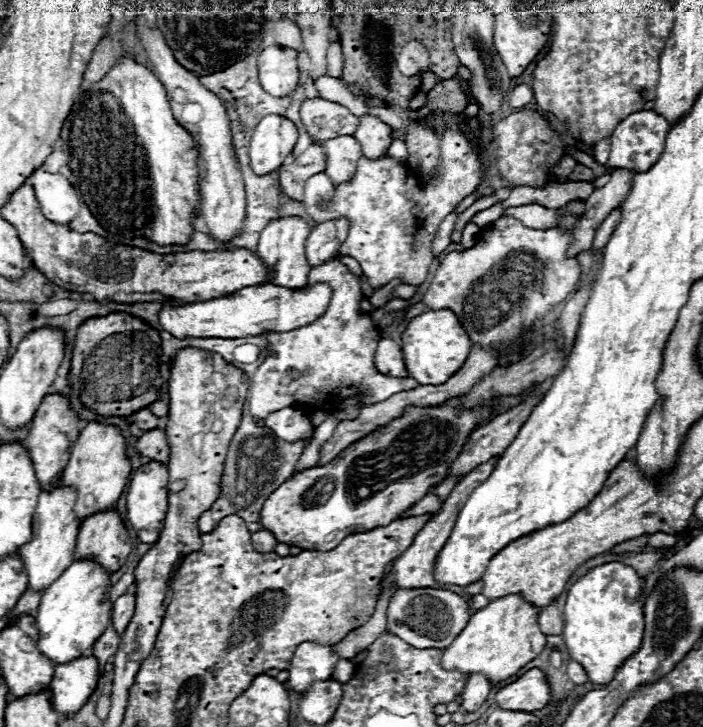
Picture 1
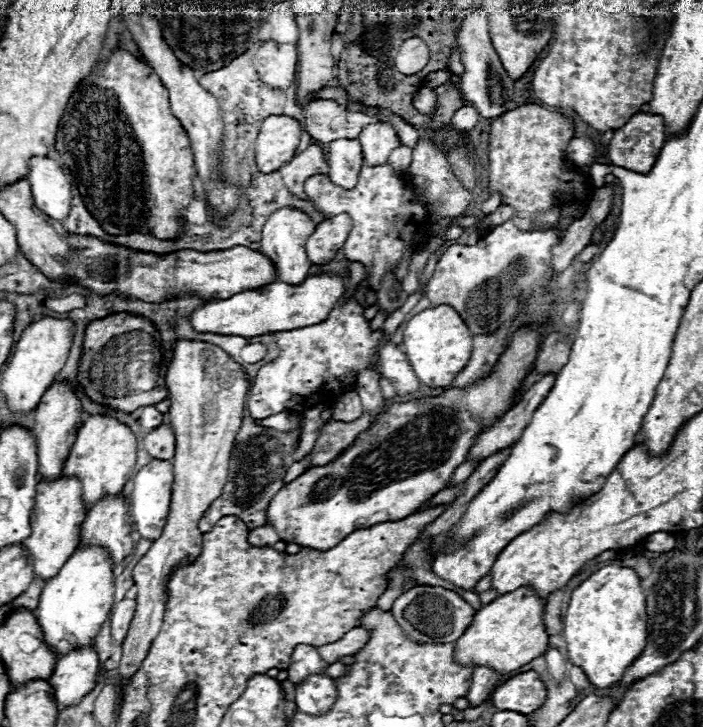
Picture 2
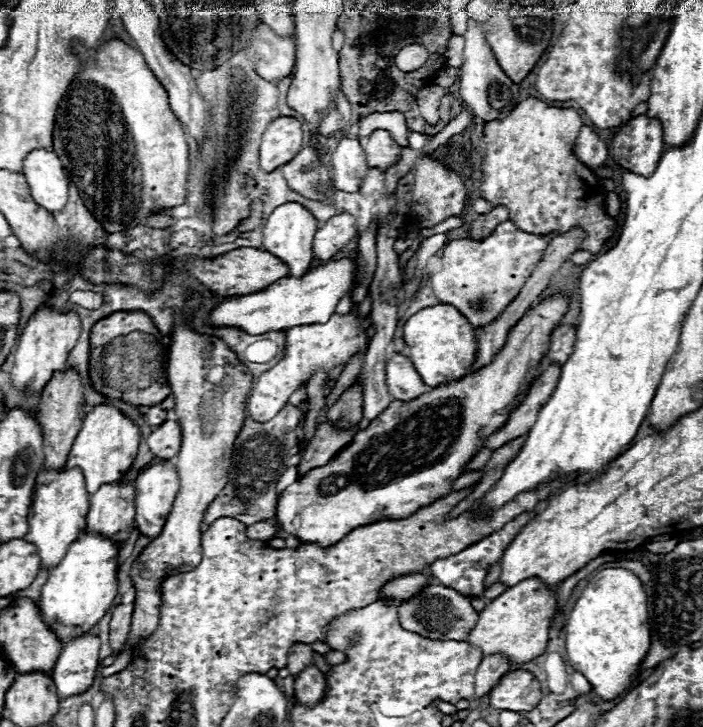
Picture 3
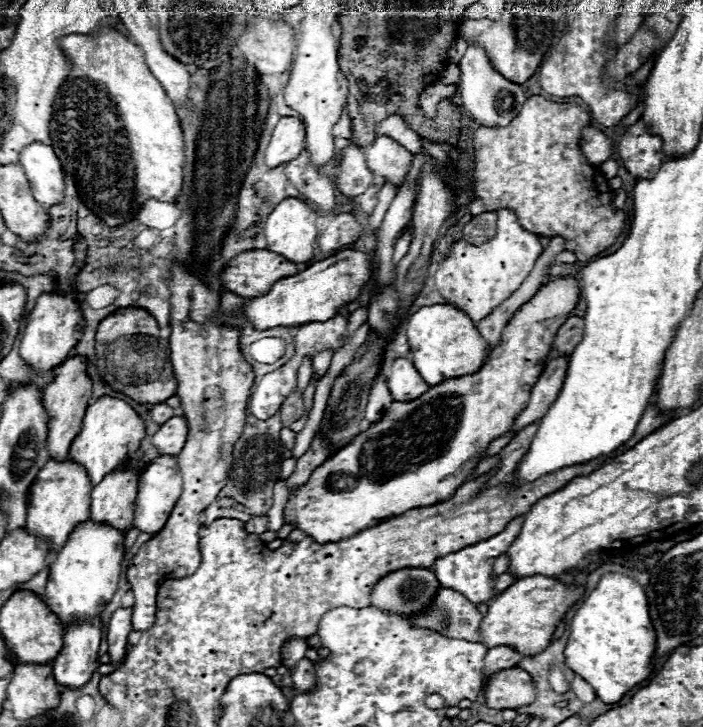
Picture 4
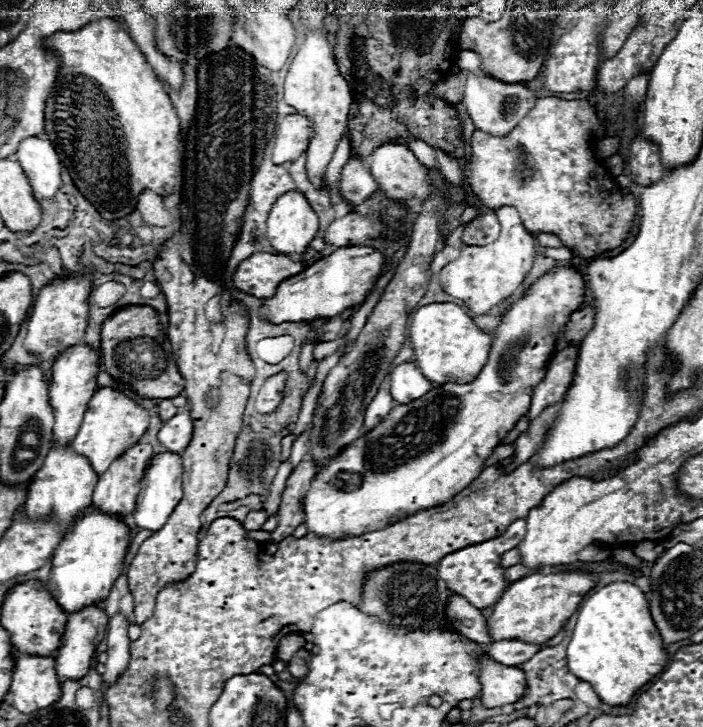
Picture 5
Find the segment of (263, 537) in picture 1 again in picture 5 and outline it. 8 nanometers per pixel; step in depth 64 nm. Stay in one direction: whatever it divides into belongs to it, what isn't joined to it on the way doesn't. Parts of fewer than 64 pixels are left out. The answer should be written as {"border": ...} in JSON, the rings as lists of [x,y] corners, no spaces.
{"border":[[[254,510],[254,512],[248,512],[246,514],[246,520],[242,522],[242,526],[246,530],[260,530],[260,526],[268,520],[268,514],[264,510]]]}

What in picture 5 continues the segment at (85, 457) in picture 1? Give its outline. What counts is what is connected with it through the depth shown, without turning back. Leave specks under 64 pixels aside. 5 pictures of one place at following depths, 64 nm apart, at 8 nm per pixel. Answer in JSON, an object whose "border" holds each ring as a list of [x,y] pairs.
{"border":[[[108,386],[98,388],[94,392],[94,396],[90,398],[90,402],[88,402],[88,408],[84,412],[84,420],[80,424],[78,434],[72,440],[72,446],[74,446],[76,452],[84,454],[90,460],[92,468],[100,476],[100,474],[104,474],[108,470],[108,466],[126,448],[130,448],[132,444],[136,444],[142,438],[142,434],[148,428],[148,420],[150,420],[148,410],[142,408],[142,406],[138,406],[120,388],[108,388]]]}

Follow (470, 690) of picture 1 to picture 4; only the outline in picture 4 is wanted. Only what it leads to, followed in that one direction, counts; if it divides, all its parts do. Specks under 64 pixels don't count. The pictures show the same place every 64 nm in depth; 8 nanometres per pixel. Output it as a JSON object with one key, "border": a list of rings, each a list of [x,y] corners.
{"border":[[[494,646],[484,656],[484,670],[482,670],[482,674],[486,678],[492,672],[498,672],[498,670],[504,670],[504,668],[514,668],[522,658],[524,656],[518,650],[510,648],[510,646]]]}

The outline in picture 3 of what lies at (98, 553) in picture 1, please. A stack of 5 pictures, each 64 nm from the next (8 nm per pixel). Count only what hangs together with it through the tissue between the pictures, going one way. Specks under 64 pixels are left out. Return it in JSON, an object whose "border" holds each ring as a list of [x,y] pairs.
{"border":[[[118,480],[102,484],[90,496],[88,530],[104,534],[112,540],[128,540],[134,528],[134,482]]]}

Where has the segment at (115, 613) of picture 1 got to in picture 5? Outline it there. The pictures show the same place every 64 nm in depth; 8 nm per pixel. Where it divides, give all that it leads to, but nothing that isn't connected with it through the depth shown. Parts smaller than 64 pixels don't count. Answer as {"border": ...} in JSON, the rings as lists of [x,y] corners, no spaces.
{"border":[[[116,614],[108,622],[108,634],[106,634],[106,644],[108,644],[108,660],[106,660],[106,672],[102,674],[102,690],[106,690],[110,684],[118,680],[118,676],[128,668],[130,660],[130,638],[128,638],[128,626],[132,620],[124,618],[122,614]]]}

